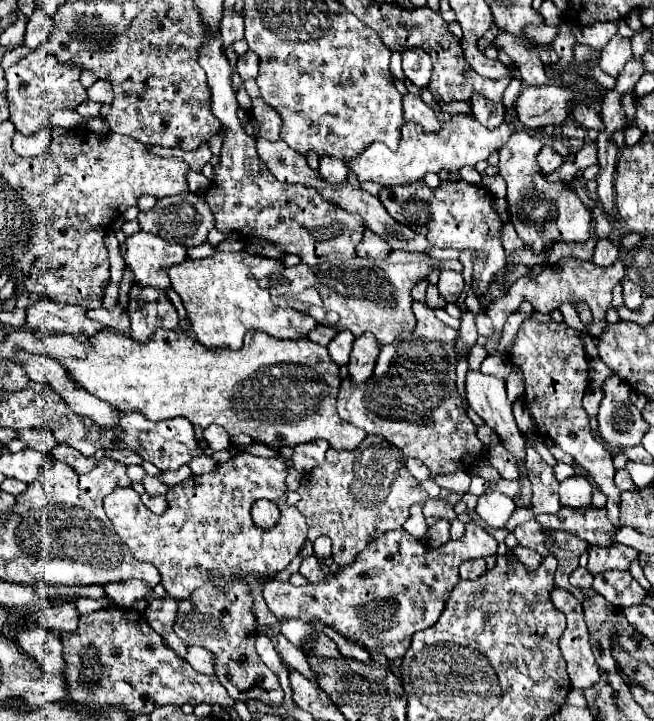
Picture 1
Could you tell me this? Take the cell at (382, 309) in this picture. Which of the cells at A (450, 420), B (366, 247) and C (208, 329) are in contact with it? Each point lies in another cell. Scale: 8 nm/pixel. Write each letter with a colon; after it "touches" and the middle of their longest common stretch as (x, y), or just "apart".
A: touches (408, 331)
B: touches (370, 259)
C: touches (268, 289)

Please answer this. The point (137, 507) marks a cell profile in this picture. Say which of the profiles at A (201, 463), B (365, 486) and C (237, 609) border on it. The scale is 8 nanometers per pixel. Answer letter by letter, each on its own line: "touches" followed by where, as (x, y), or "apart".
A: touches (206, 472)
B: touches (304, 518)
C: touches (242, 580)

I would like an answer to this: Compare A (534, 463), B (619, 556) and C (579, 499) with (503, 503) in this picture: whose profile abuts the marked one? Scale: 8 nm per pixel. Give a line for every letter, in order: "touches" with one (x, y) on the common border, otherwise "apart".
A: touches (508, 519)
B: apart
C: apart

